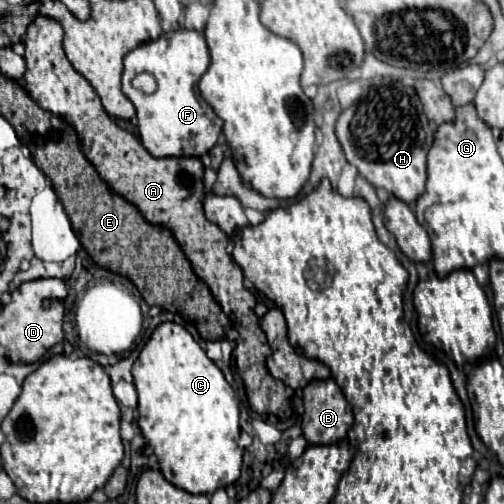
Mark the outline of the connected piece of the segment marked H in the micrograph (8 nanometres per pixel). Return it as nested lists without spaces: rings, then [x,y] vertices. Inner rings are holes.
[[[391,80],[365,84],[359,100],[341,112],[335,132],[347,162],[357,166],[359,174],[375,188],[387,190],[405,204],[415,204],[425,192],[427,154],[433,146],[435,132],[413,88]]]

